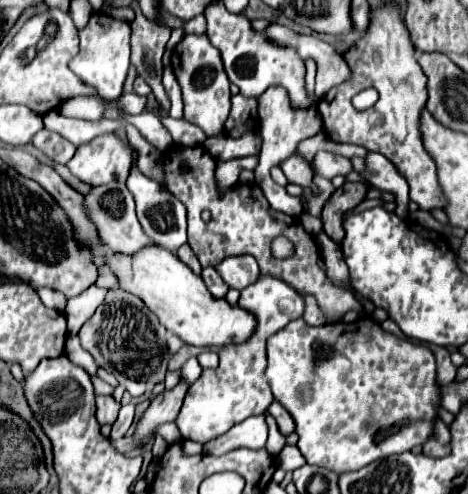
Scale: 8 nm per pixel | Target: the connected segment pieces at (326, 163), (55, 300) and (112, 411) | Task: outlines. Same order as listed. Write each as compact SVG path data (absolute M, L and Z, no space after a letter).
M320 151L314 159L316 163L316 171L318 175L326 177L326 179L332 179L336 175L342 175L346 177L350 171L352 171L352 163L350 159L344 159L344 157L338 157L338 155L330 155L326 151Z
M44 287L44 289L38 291L38 295L40 295L40 299L44 301L44 305L48 305L48 307L52 307L52 309L56 309L56 311L64 311L66 303L64 303L64 295L62 295L62 293Z
M98 395L98 397L96 397L96 407L98 407L96 417L98 417L98 423L100 423L100 425L106 425L106 423L112 425L112 423L116 421L120 403L116 403L112 395L106 395L106 397L104 397L104 395Z

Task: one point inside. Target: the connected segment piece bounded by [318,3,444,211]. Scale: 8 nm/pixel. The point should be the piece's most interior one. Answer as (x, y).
(384, 59)

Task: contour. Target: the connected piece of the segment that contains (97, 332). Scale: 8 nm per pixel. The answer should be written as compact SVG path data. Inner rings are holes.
M116 287L116 289L108 289L104 303L94 311L94 315L80 327L78 331L80 337L80 345L84 349L88 349L88 353L94 357L94 361L104 367L108 373L112 373L120 385L126 387L126 391L132 397L140 397L146 391L150 391L156 383L164 381L164 373L166 373L166 329L158 323L156 315L146 309L146 305L132 293L126 293L124 289Z

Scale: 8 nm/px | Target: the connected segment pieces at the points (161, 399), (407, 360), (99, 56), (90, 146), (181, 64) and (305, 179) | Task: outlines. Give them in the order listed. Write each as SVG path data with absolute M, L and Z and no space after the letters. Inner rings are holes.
M178 381L176 387L166 389L164 393L156 395L150 403L150 407L144 411L144 415L138 421L138 435L136 439L144 439L144 437L154 437L154 429L160 423L166 421L174 421L180 413L182 407L182 399L188 391L188 383L186 381Z
M360 317L354 323L330 323L330 325L320 325L320 327L310 327L306 325L302 319L290 321L284 329L280 329L280 333L274 333L272 337L268 337L268 369L266 369L266 379L270 383L272 395L278 403L282 403L282 407L294 417L296 421L296 433L300 435L298 439L298 449L302 451L302 455L306 457L306 461L310 465L318 465L336 473L346 473L346 471L358 471L362 467L366 467L368 463L376 461L376 459L384 459L388 455L394 453L404 453L410 451L414 445L422 445L434 429L434 419L436 419L436 409L440 405L440 387L436 383L436 361L432 351L426 345L418 345L406 339L398 339L390 333L384 333L380 329L378 323L374 323L370 317Z
M96 11L88 25L80 29L80 51L70 61L70 69L88 85L96 87L102 99L118 99L122 95L122 85L130 67L130 25L126 21L112 19L108 15L98 15Z
M106 133L80 145L66 167L88 185L126 181L132 167L132 153L114 133Z
M184 35L172 51L172 69L182 87L184 119L198 125L206 137L222 133L224 121L230 113L230 81L226 77L220 51L208 41L206 35Z
M294 153L290 159L286 159L280 167L282 167L282 171L284 171L284 175L286 175L288 179L296 179L298 185L312 189L314 195L320 193L318 187L314 187L314 183L312 183L312 171L310 171L308 163L302 161L302 159L298 157L298 153Z

